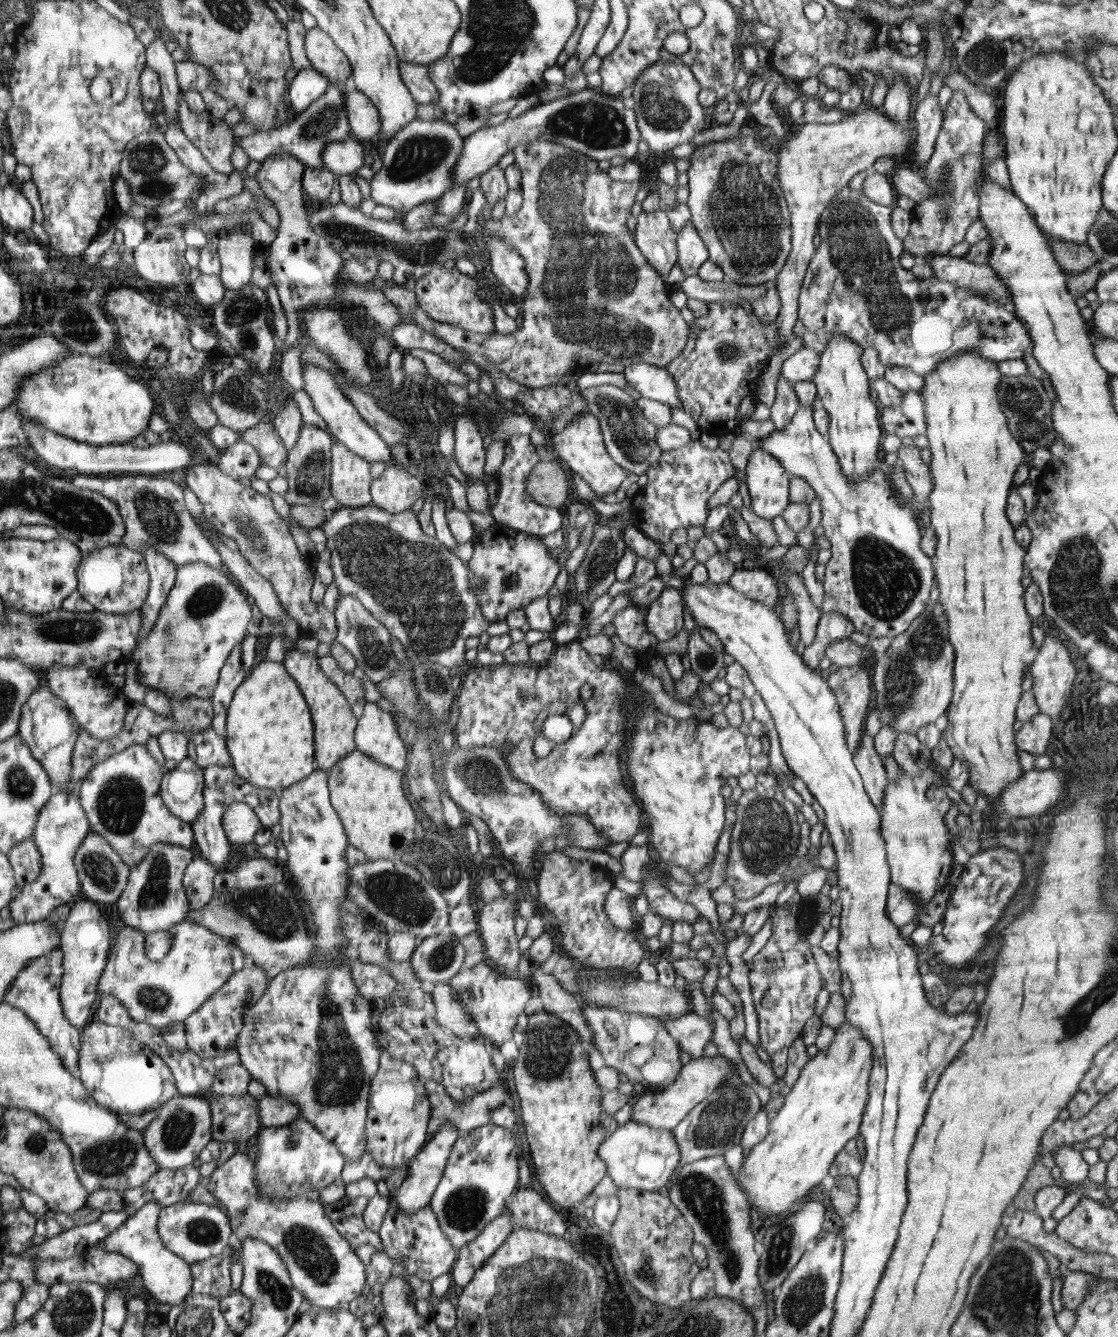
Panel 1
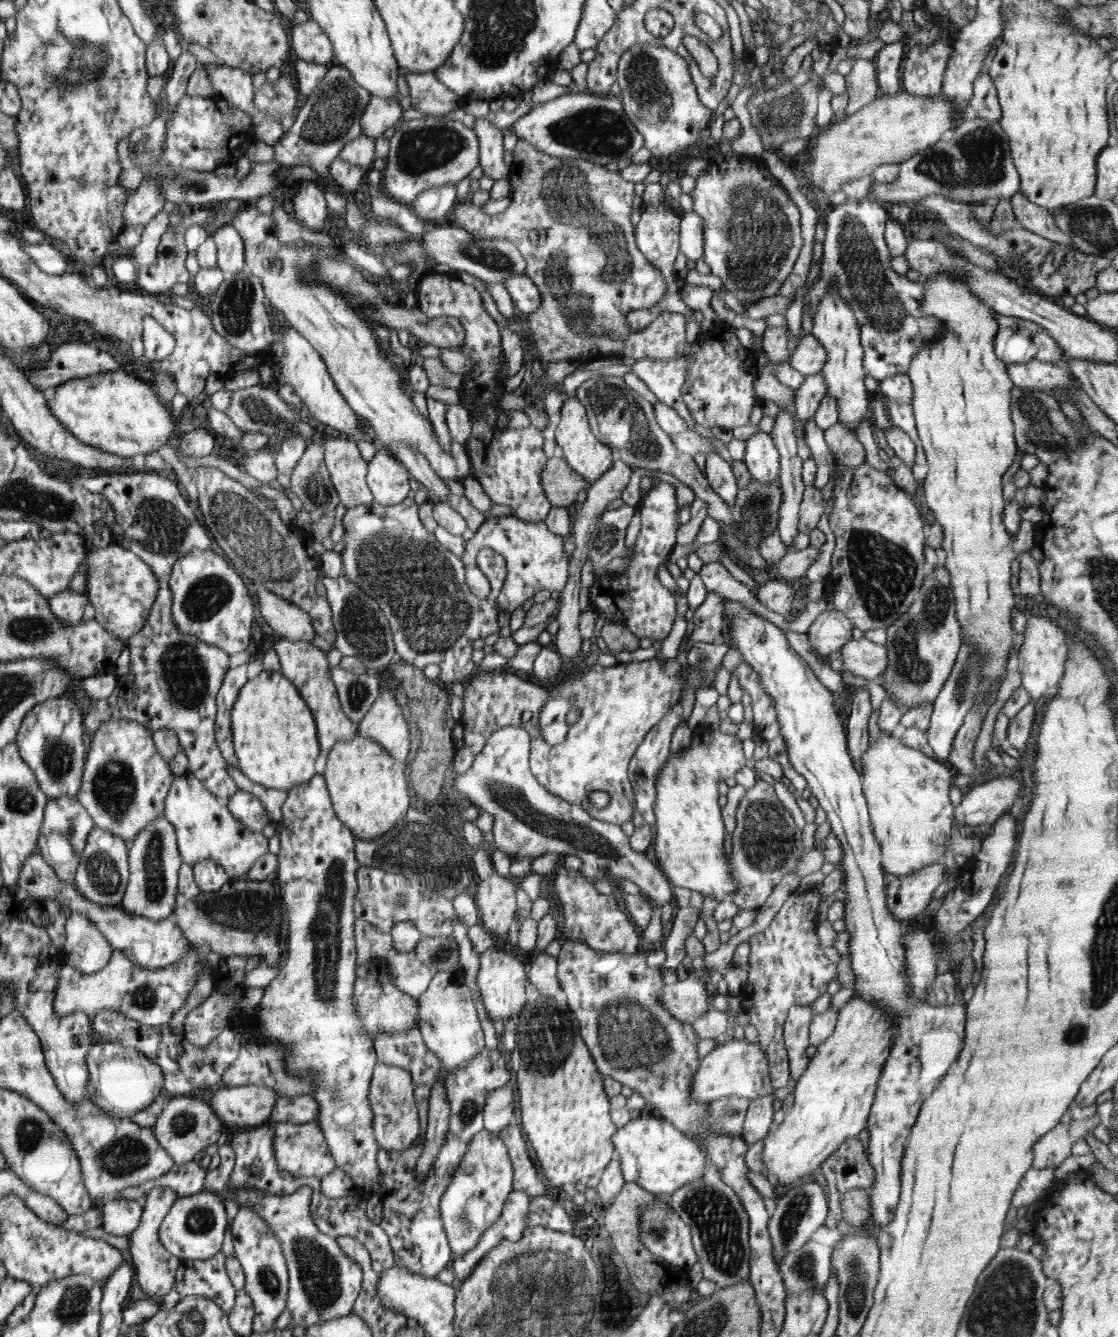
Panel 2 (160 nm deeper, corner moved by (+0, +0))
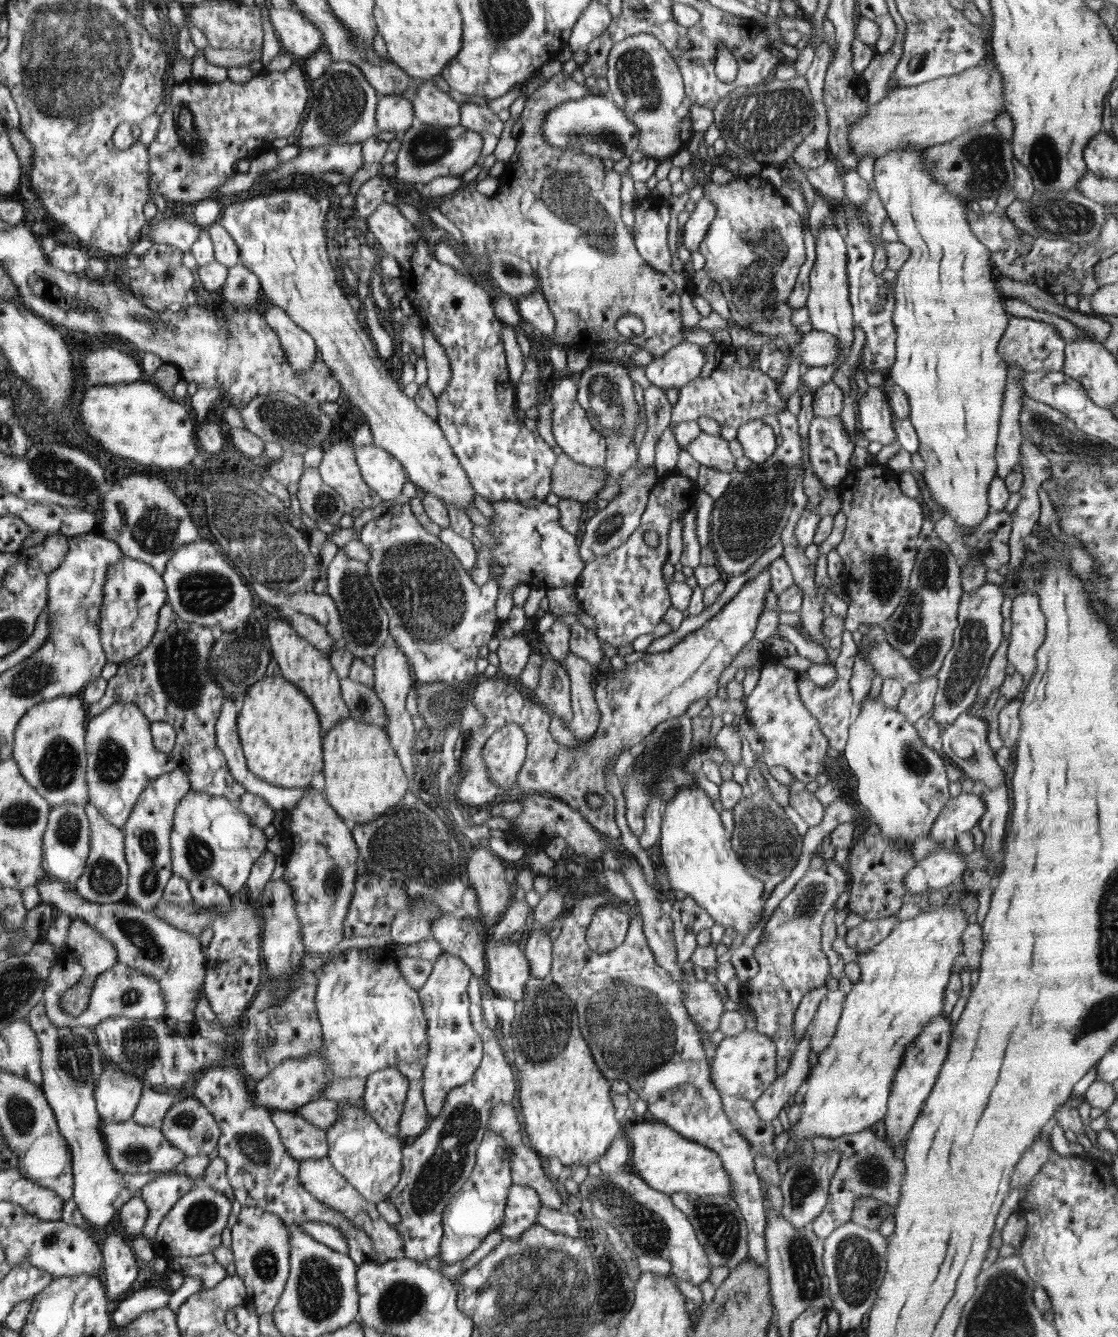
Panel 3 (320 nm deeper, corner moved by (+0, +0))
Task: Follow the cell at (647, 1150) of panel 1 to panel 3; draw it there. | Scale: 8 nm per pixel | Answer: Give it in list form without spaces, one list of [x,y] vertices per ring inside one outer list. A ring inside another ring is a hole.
[[[650,1118],[640,1123],[634,1121],[626,1123],[621,1135],[632,1148],[632,1170],[638,1173],[653,1190],[668,1196],[676,1193],[688,1196],[732,1196],[731,1178],[726,1174],[718,1154],[710,1148],[688,1140],[666,1124]]]

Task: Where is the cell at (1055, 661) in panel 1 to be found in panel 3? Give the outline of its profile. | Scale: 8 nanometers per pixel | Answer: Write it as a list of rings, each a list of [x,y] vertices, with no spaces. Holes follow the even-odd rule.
[[[1026,591],[1014,596],[1010,620],[1012,629],[1007,660],[1027,683],[1036,672],[1036,652],[1046,640],[1046,619],[1040,610],[1035,593]]]

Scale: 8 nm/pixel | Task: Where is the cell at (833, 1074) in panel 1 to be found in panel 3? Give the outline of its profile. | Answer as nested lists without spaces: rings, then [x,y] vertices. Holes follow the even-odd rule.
[[[959,903],[953,907],[945,904],[932,909],[924,908],[915,917],[898,922],[888,937],[857,956],[856,962],[861,968],[860,980],[853,983],[851,991],[845,995],[841,1017],[829,1047],[818,1054],[818,1065],[812,1067],[805,1080],[808,1089],[804,1095],[801,1116],[796,1125],[790,1125],[781,1140],[781,1154],[792,1154],[798,1150],[802,1152],[805,1139],[811,1142],[814,1138],[834,1140],[869,1129],[884,1120],[892,1083],[907,1046],[915,1042],[924,1027],[943,1012],[945,988],[953,973],[952,965],[963,952],[961,937],[967,928],[966,921]]]

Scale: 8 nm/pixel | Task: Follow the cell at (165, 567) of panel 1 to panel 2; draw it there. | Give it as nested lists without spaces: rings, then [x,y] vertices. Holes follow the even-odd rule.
[[[158,577],[158,580],[157,600],[151,609],[145,628],[135,634],[127,644],[130,652],[130,674],[116,677],[119,686],[116,686],[115,692],[112,692],[108,698],[95,699],[94,708],[88,710],[86,714],[86,729],[90,736],[95,735],[106,720],[134,720],[148,729],[172,729],[179,738],[180,750],[184,750],[187,754],[187,772],[194,774],[210,793],[226,803],[239,791],[234,780],[230,778],[228,762],[221,755],[216,739],[217,696],[226,672],[230,669],[230,655],[220,648],[214,648],[214,645],[200,642],[198,637],[181,631],[172,613],[172,589],[168,582],[161,582],[161,577]]]

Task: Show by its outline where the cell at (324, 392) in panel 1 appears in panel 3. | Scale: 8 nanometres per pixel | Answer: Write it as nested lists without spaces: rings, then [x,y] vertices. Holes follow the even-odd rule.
[[[268,306],[264,312],[266,322],[277,332],[287,360],[299,372],[309,371],[318,357],[315,340],[303,328],[296,325],[280,306]]]

